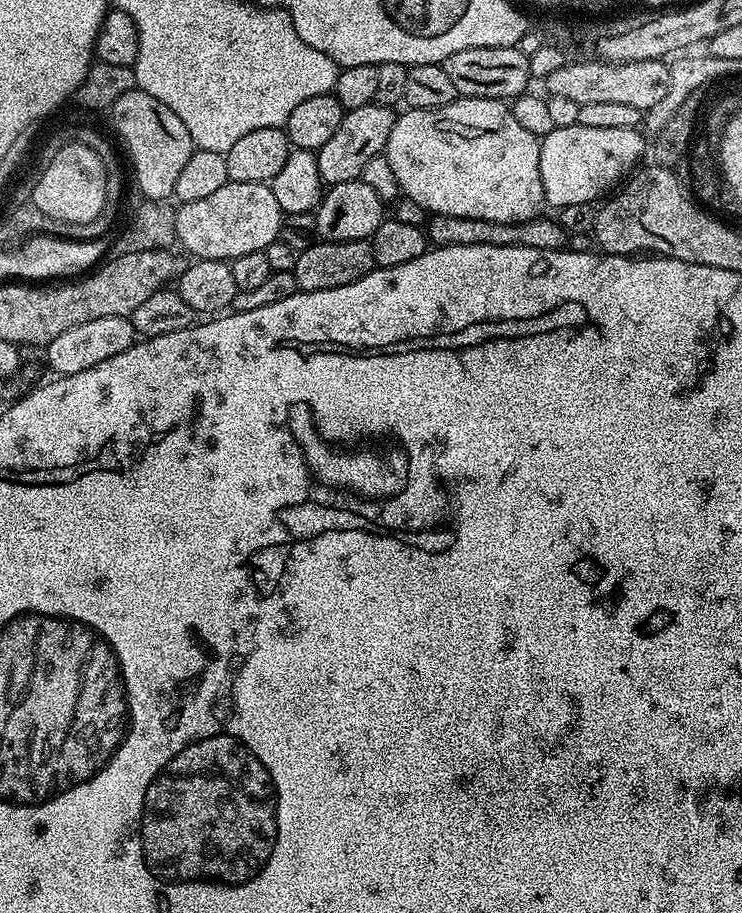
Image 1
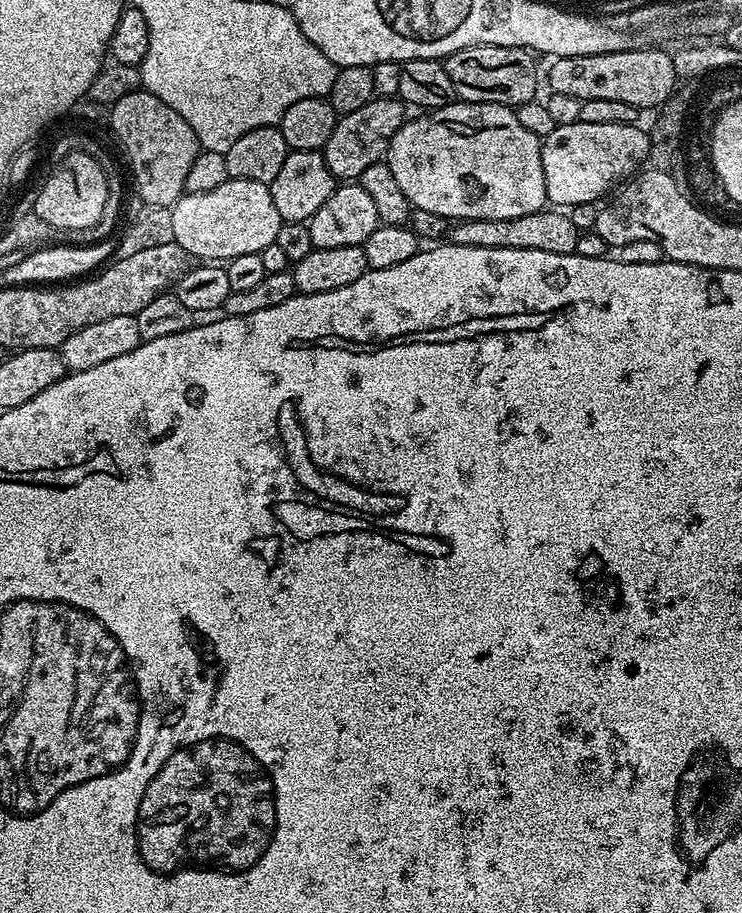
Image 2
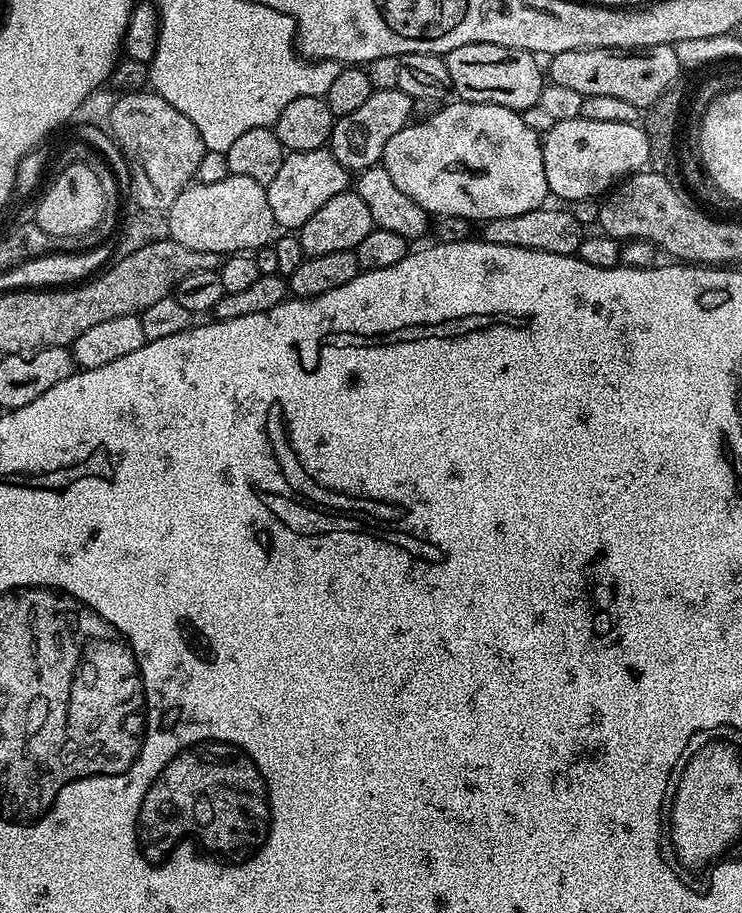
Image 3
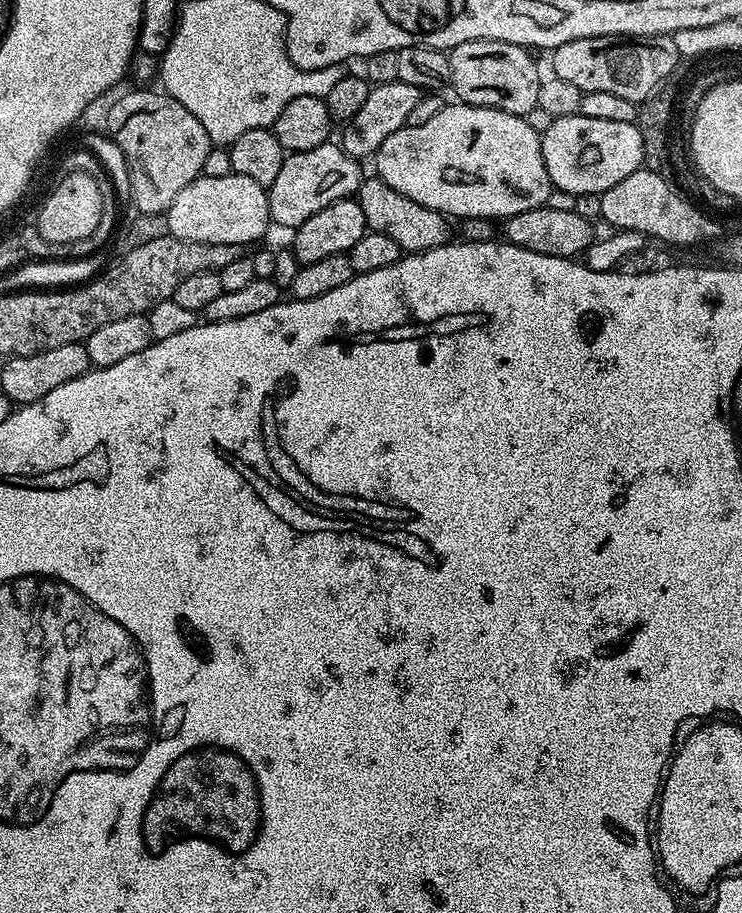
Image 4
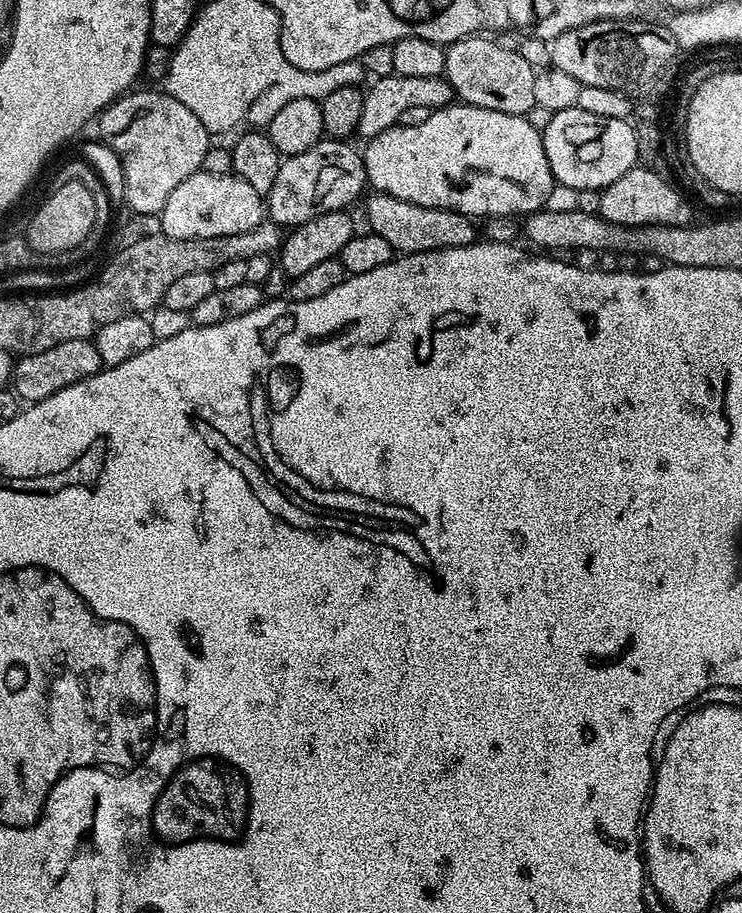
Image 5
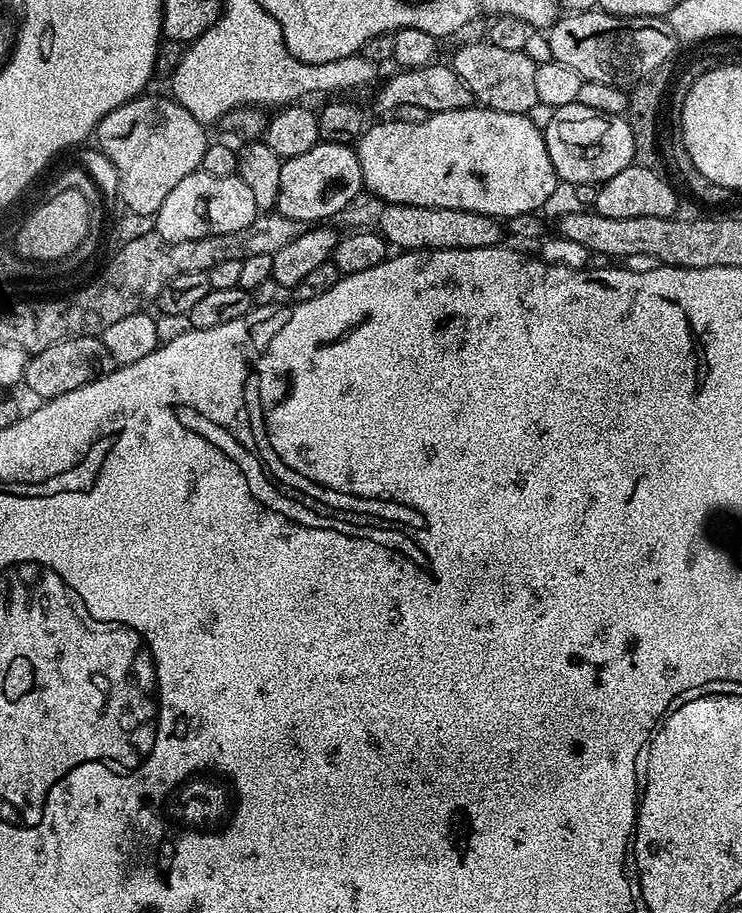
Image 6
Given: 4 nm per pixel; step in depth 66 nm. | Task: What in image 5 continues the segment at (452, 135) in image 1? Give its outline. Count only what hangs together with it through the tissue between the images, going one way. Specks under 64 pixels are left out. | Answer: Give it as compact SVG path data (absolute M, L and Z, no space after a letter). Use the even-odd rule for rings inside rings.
M453 102L446 108L429 111L425 120L417 124L401 122L371 137L362 148L364 169L368 184L375 191L414 202L418 206L449 208L463 216L487 218L489 216L515 216L520 212L539 212L549 203L548 195L554 187L550 162L543 148L542 132L530 126L522 116L502 114L473 104Z

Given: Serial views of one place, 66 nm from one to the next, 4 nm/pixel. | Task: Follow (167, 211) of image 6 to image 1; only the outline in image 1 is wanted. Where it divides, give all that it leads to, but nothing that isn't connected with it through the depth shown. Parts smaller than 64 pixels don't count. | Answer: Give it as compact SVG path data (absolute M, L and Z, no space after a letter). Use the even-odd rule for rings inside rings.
M229 182L210 194L201 198L199 202L186 202L175 209L176 213L176 239L179 247L182 246L189 252L189 257L197 260L226 260L232 261L242 254L262 252L270 242L280 239L280 224L285 213L278 206L278 198L274 198L268 184L255 184L254 182Z

